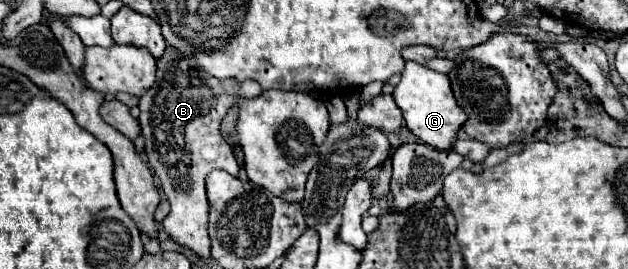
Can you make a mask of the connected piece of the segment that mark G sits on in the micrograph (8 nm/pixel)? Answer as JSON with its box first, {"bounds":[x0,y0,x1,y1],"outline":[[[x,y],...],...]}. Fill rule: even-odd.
{"bounds":[395,63,467,151],"outline":[[[405,63],[403,75],[401,75],[401,83],[395,87],[395,103],[399,105],[399,109],[403,111],[405,123],[409,127],[409,131],[421,139],[425,145],[431,145],[437,151],[451,151],[453,143],[457,141],[457,133],[463,127],[463,123],[467,121],[467,113],[457,105],[453,91],[451,91],[451,83],[449,77],[445,73],[427,69],[419,63]]]}

